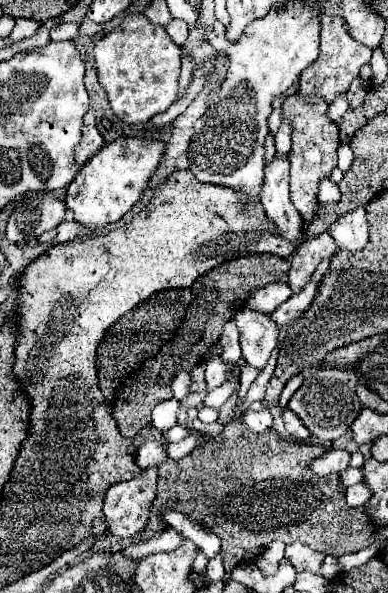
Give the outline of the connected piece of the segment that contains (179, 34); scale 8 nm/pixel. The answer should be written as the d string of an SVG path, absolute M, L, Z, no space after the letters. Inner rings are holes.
M172 18L172 20L166 24L166 32L168 32L168 36L170 36L178 46L184 46L184 42L186 42L186 38L188 38L188 34L190 34L190 28L188 28L188 24L186 24L184 20Z

